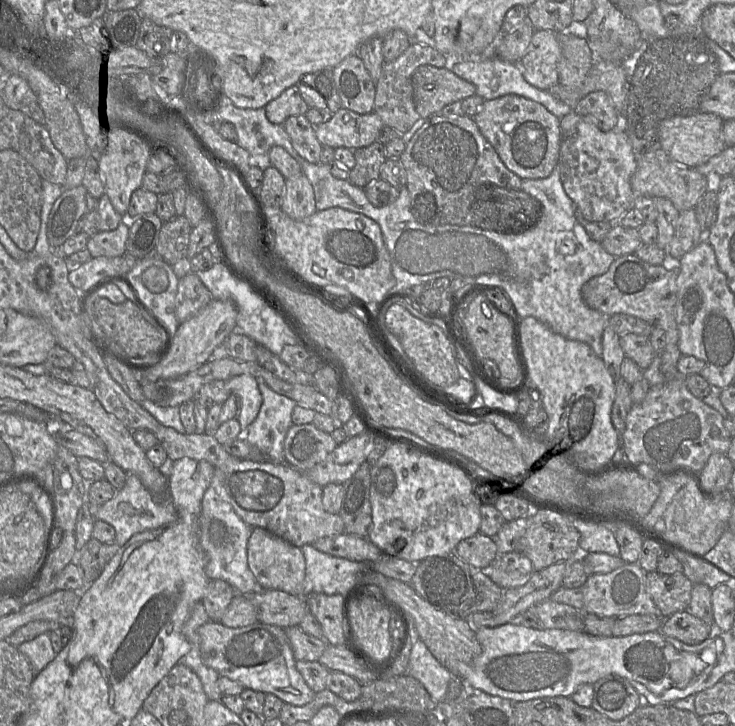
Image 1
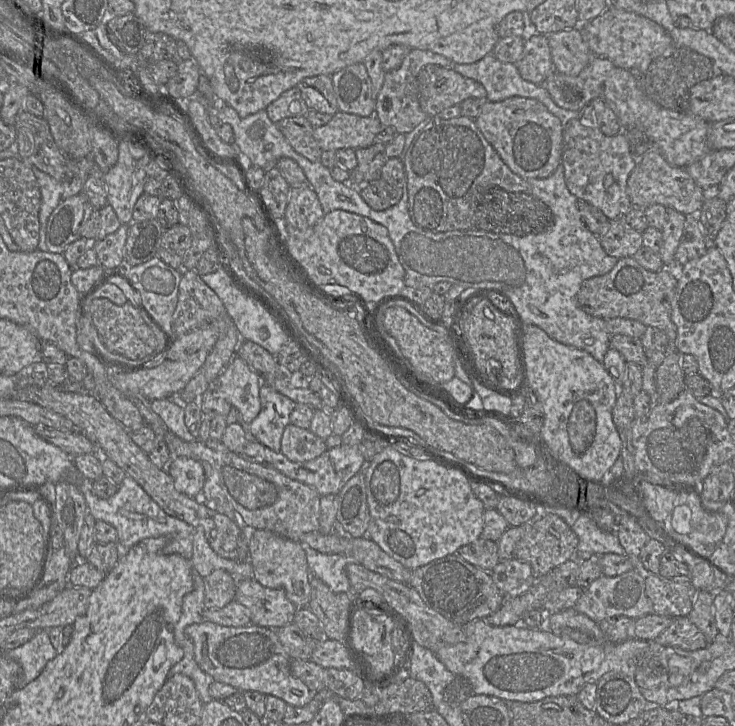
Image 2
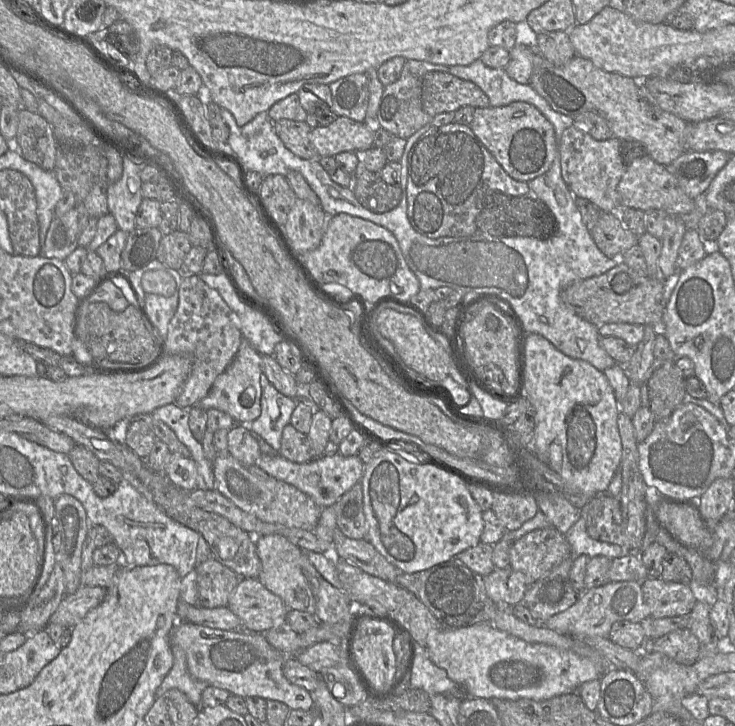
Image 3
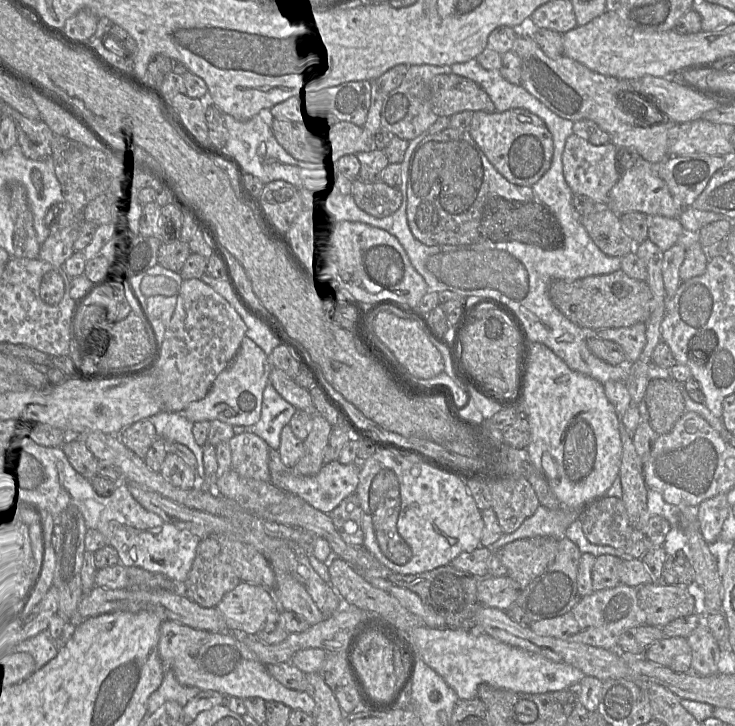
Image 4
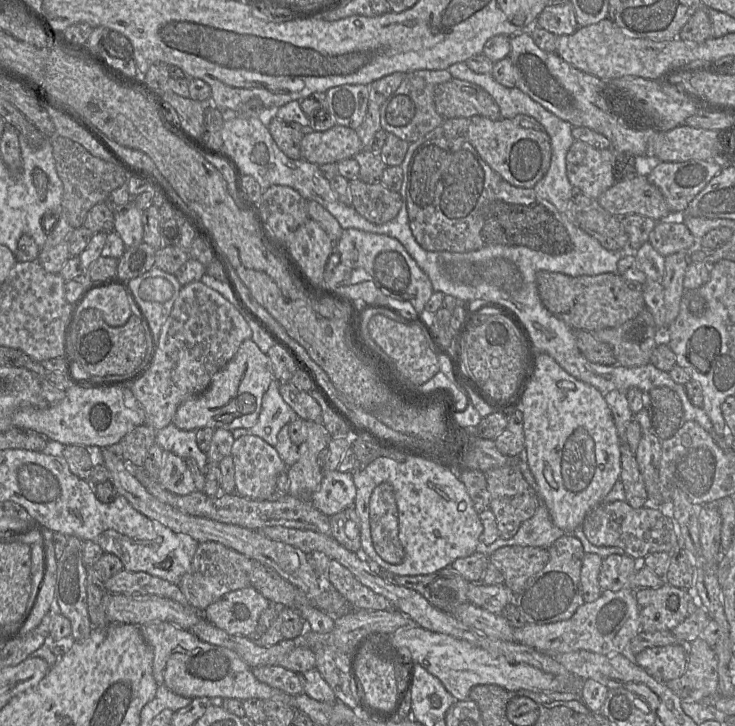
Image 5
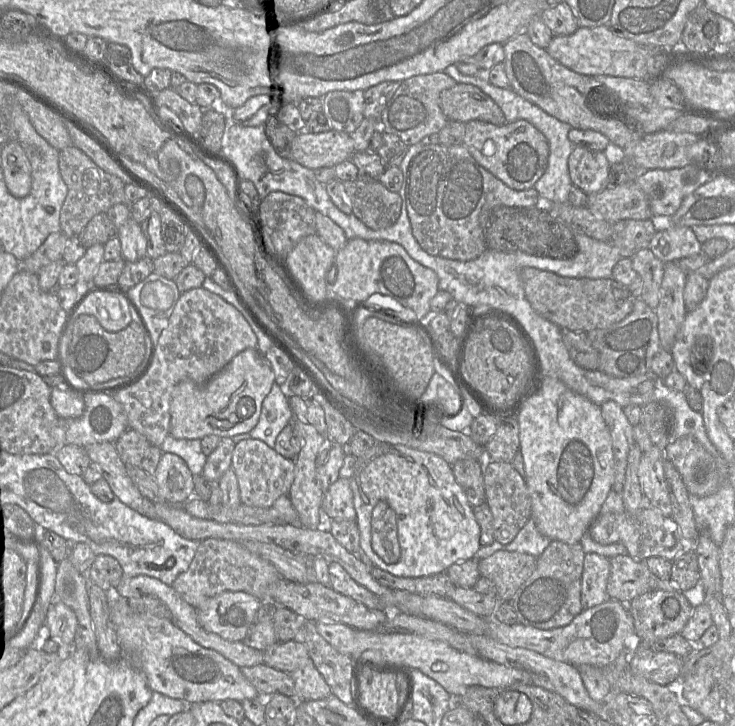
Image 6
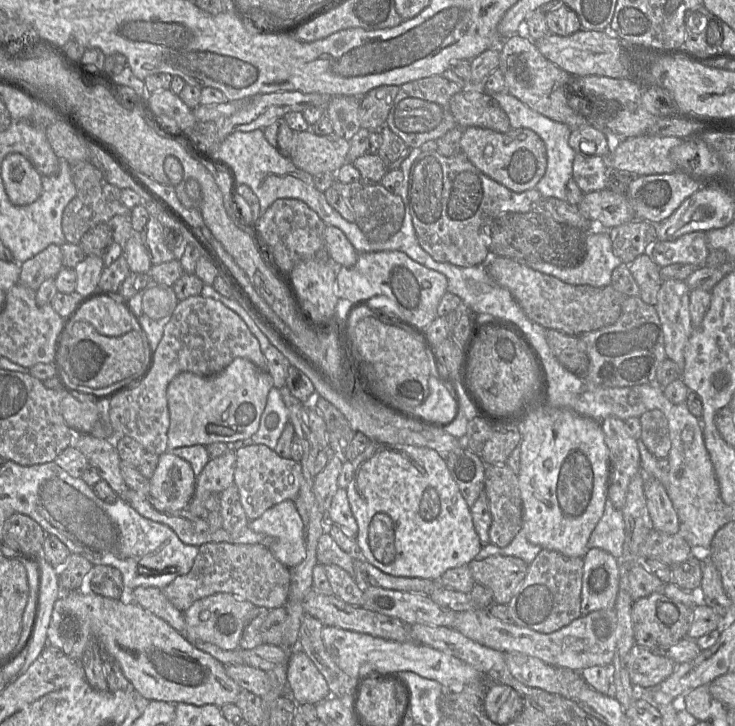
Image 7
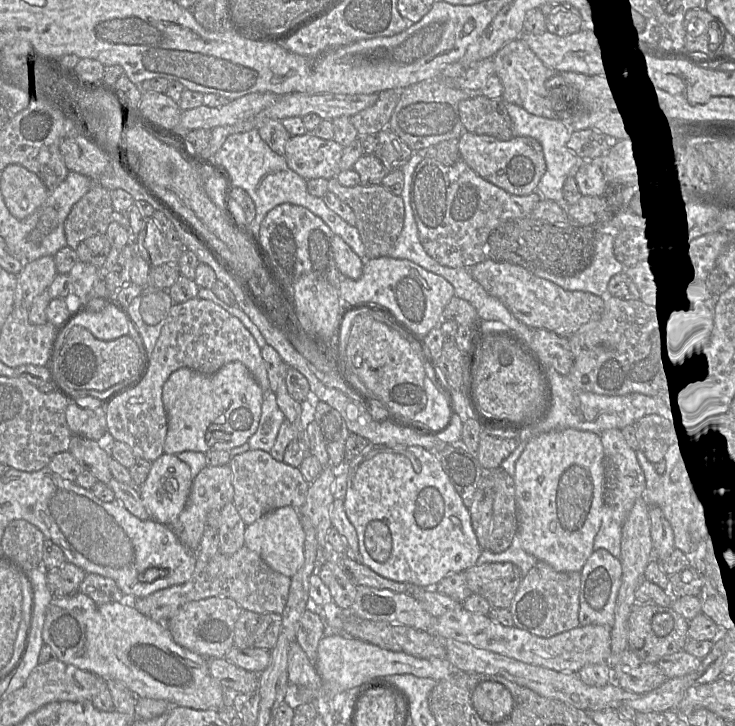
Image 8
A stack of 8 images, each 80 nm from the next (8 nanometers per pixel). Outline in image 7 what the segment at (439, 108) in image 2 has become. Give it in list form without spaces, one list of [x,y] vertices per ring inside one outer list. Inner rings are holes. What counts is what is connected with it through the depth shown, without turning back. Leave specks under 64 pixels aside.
[[[462,90],[451,97],[449,105],[461,129],[479,127],[498,133],[506,133],[511,129],[507,114],[487,93]]]

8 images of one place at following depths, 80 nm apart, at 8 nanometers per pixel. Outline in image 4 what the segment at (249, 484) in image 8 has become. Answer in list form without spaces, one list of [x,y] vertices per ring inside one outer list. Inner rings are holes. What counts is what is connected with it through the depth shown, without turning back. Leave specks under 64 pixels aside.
[[[250,432],[235,434],[229,440],[232,469],[243,478],[270,482],[268,444]]]

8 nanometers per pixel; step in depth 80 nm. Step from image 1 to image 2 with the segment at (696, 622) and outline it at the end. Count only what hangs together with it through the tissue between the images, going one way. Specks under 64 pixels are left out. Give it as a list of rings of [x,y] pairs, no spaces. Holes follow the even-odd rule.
[[[687,616],[673,618],[671,624],[655,639],[662,646],[676,647],[687,651],[705,648],[707,641],[703,633],[689,620]]]

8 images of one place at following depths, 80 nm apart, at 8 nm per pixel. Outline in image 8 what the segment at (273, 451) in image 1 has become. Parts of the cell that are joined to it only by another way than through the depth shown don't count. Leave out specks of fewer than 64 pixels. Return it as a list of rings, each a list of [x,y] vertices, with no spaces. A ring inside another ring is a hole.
[[[266,391],[258,429],[247,441],[249,448],[270,453],[284,420],[285,416],[277,405],[276,393]]]

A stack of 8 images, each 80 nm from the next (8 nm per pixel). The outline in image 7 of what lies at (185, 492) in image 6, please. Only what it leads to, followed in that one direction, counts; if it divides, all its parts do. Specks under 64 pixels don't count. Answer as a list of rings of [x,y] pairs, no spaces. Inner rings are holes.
[[[167,451],[159,455],[157,467],[149,481],[149,498],[154,507],[163,512],[187,508],[196,486],[191,465]]]

